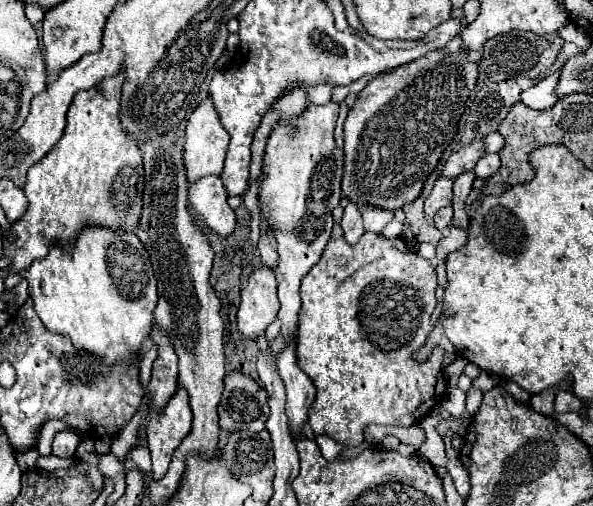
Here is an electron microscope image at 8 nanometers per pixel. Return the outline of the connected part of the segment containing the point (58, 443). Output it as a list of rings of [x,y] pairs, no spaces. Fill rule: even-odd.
[[[60,431],[54,435],[54,447],[52,447],[52,455],[56,457],[72,457],[78,443],[80,443],[80,438],[74,435],[72,431]]]

